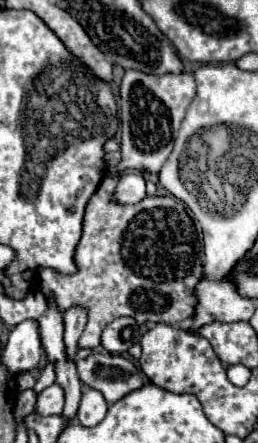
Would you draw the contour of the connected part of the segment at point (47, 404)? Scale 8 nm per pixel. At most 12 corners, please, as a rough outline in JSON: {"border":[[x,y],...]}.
{"border":[[54,382],[38,396],[36,412],[62,414],[64,390]]}

